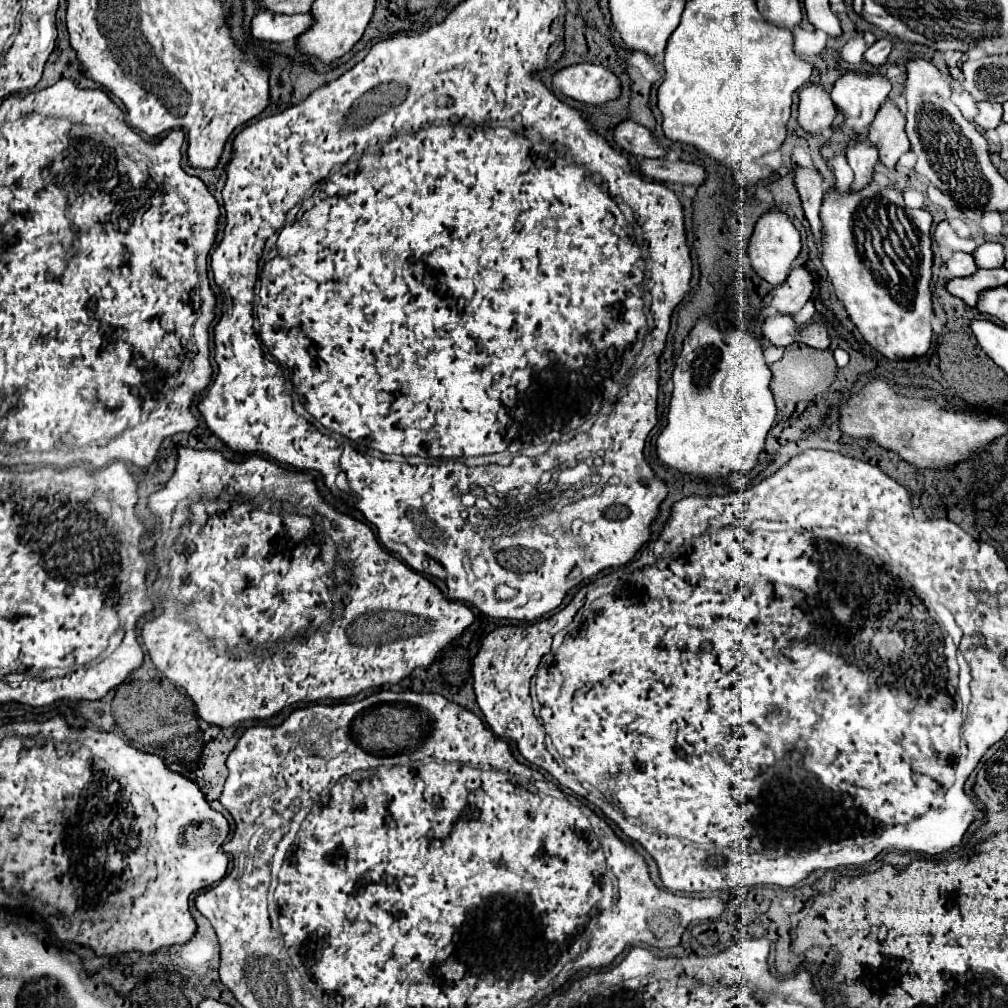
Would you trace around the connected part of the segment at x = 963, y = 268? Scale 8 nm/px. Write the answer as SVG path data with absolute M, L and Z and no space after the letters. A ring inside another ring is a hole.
M954 252L948 260L944 260L944 266L952 276L970 276L976 270L974 258L966 252Z

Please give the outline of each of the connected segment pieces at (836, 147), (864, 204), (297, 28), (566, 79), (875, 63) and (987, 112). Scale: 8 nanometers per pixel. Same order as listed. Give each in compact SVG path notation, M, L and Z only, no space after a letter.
M848 72L846 76L842 76L832 92L830 92L830 98L838 110L838 116L842 116L842 122L838 126L834 126L832 130L832 136L828 138L828 142L820 148L820 154L822 158L830 164L838 154L846 154L848 150L848 144L850 140L854 138L866 138L868 136L868 128L880 108L880 104L888 98L888 92L890 92L890 82L886 78L882 78L880 74L854 74L854 72Z
M798 168L796 170L796 188L802 198L802 208L808 218L810 230L816 238L818 248L822 250L822 264L828 270L834 292L844 304L850 320L862 334L862 338L884 358L914 358L924 356L932 346L932 294L930 294L930 226L932 214L926 210L910 208L904 210L904 200L898 190L878 188L876 182L866 186L860 192L826 192L822 190L822 176L816 168Z
M260 10L250 22L250 36L262 42L288 42L312 24L310 14L272 14Z
M574 64L552 74L554 94L574 98L586 104L602 104L618 96L618 78L604 66Z
M876 40L876 44L872 44L866 52L864 52L864 60L872 66L872 68L880 68L888 54L892 50L892 40Z
M978 102L978 116L974 118L974 122L984 128L984 130L992 130L1002 122L1002 104L996 102Z

